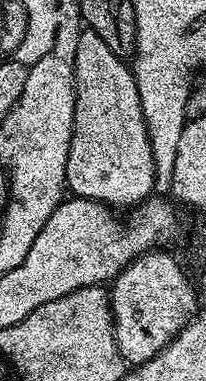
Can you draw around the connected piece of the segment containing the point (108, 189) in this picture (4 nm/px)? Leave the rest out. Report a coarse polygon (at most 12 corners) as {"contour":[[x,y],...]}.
{"contour":[[76,39],[66,187],[118,211],[154,193],[131,66]]}

